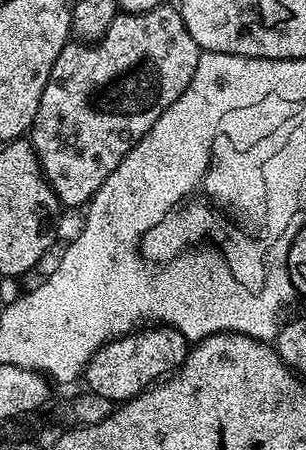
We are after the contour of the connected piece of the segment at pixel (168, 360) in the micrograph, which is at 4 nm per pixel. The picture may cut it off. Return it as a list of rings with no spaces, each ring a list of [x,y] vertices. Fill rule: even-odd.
[[[147,326],[129,336],[120,336],[103,344],[88,362],[84,373],[85,387],[113,402],[131,400],[177,372],[186,361],[190,349],[191,345],[174,328]]]

